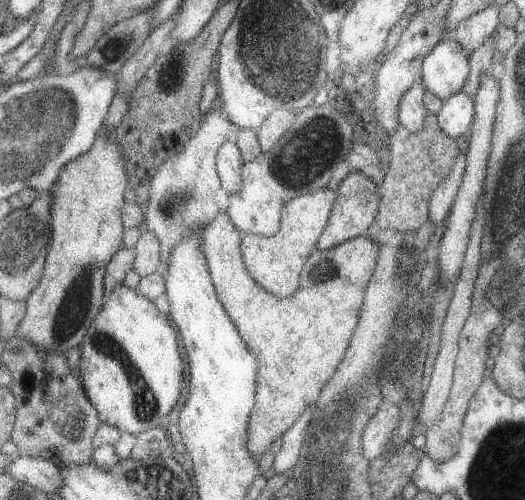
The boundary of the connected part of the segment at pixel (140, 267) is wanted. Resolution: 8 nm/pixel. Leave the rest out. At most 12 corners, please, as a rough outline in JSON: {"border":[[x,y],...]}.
{"border":[[143,231],[133,245],[131,271],[157,273],[161,261],[153,233]]}

